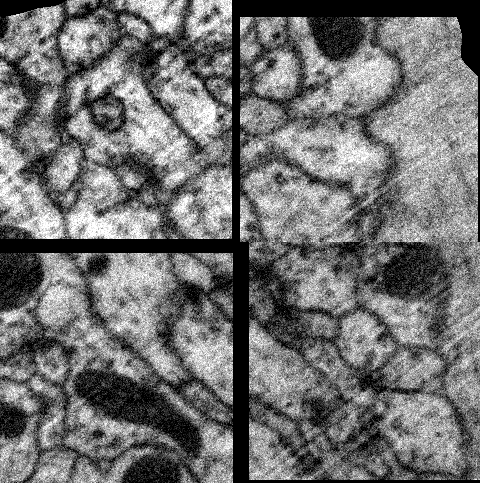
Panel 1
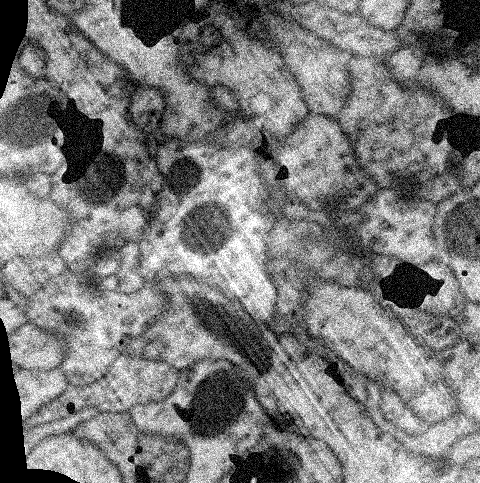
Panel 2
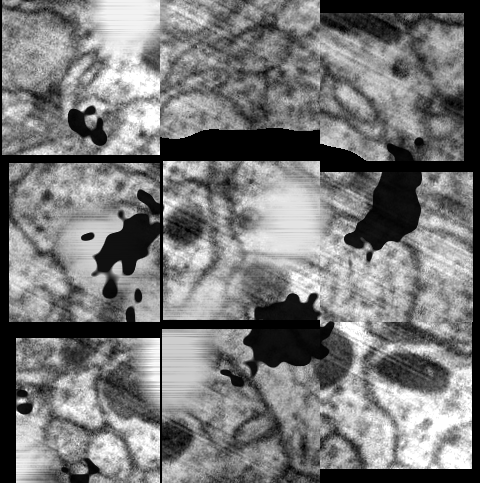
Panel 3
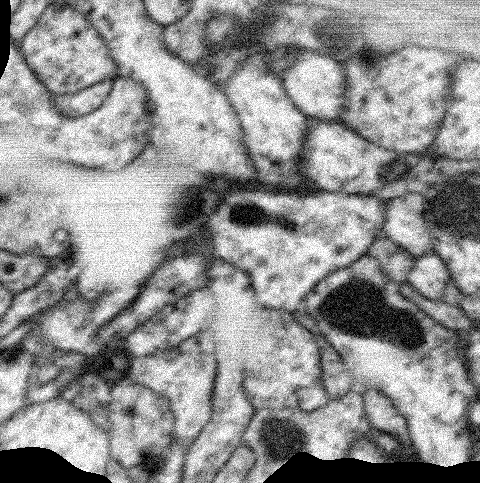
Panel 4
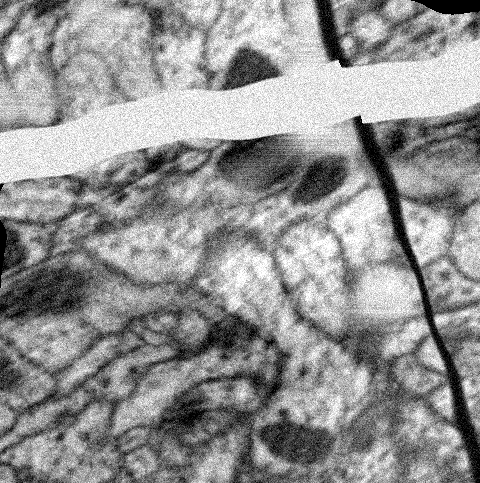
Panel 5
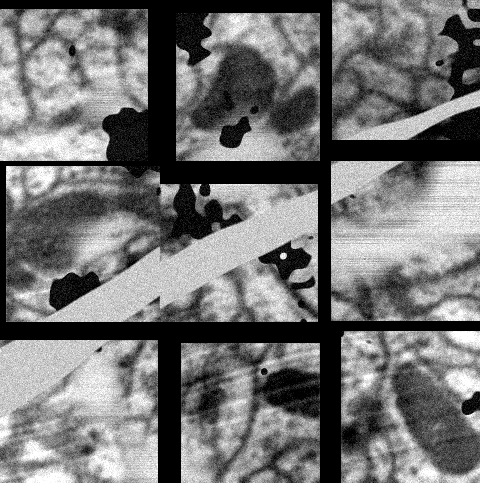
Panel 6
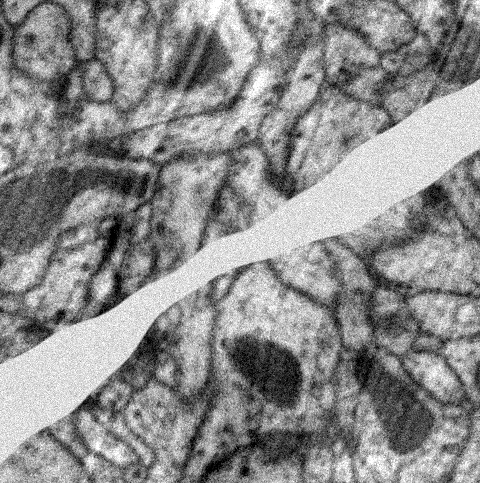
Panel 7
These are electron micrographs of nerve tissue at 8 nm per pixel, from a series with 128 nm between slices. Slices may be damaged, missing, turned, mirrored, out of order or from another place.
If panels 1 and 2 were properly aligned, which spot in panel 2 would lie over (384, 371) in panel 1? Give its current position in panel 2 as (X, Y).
(441, 320)

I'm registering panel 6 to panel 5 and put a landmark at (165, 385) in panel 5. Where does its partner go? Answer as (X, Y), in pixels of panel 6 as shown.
(151, 369)

